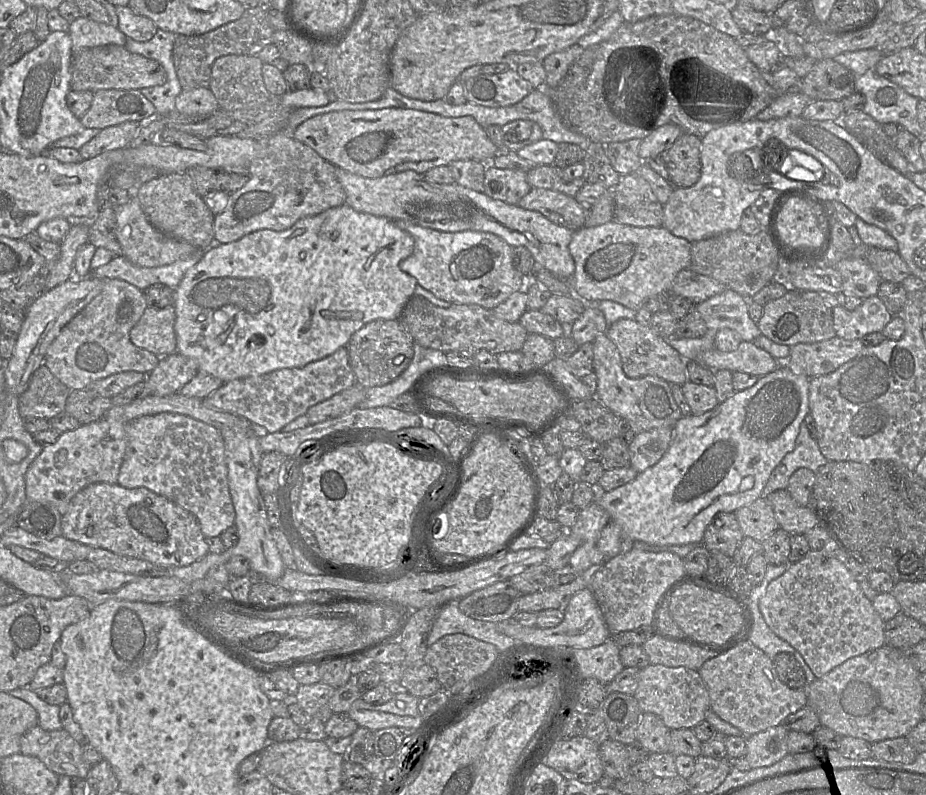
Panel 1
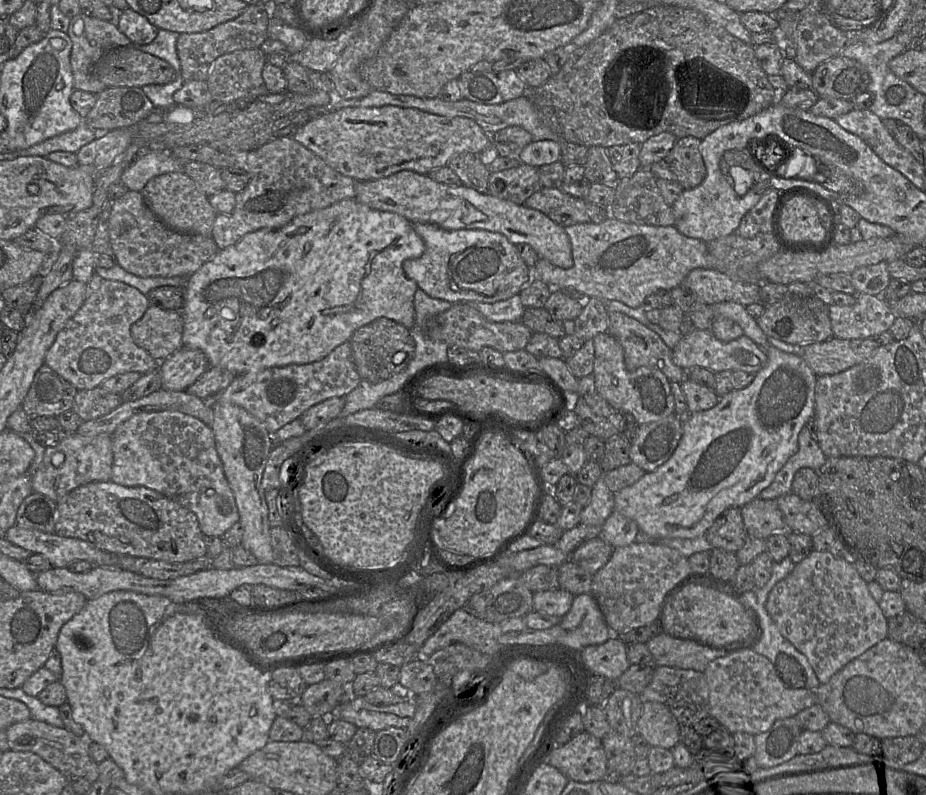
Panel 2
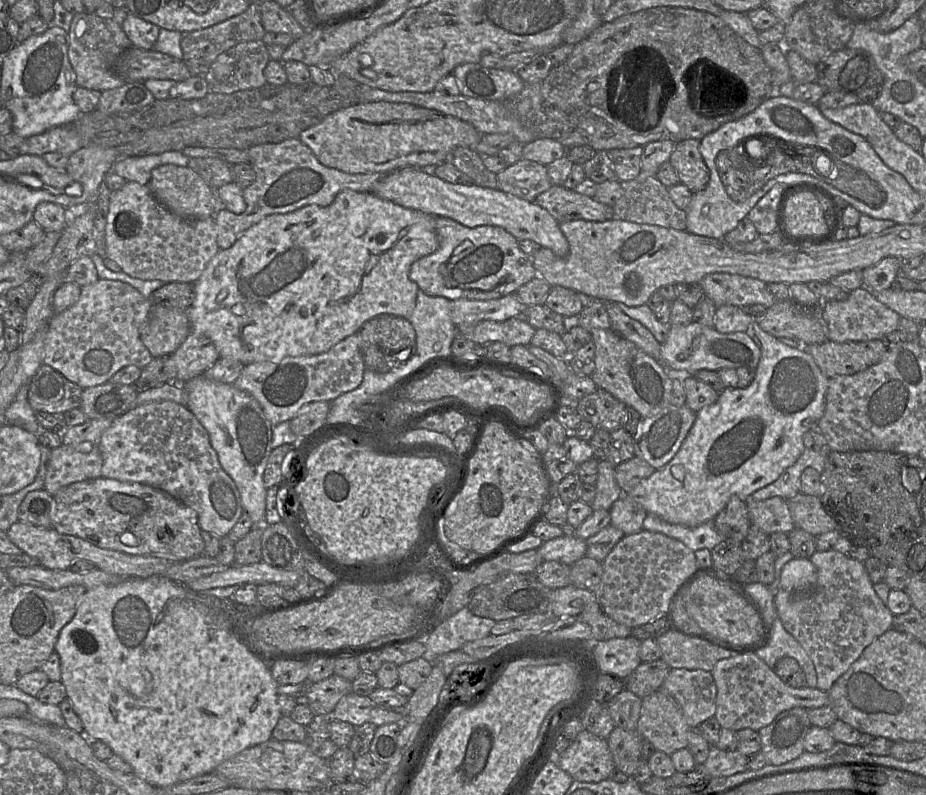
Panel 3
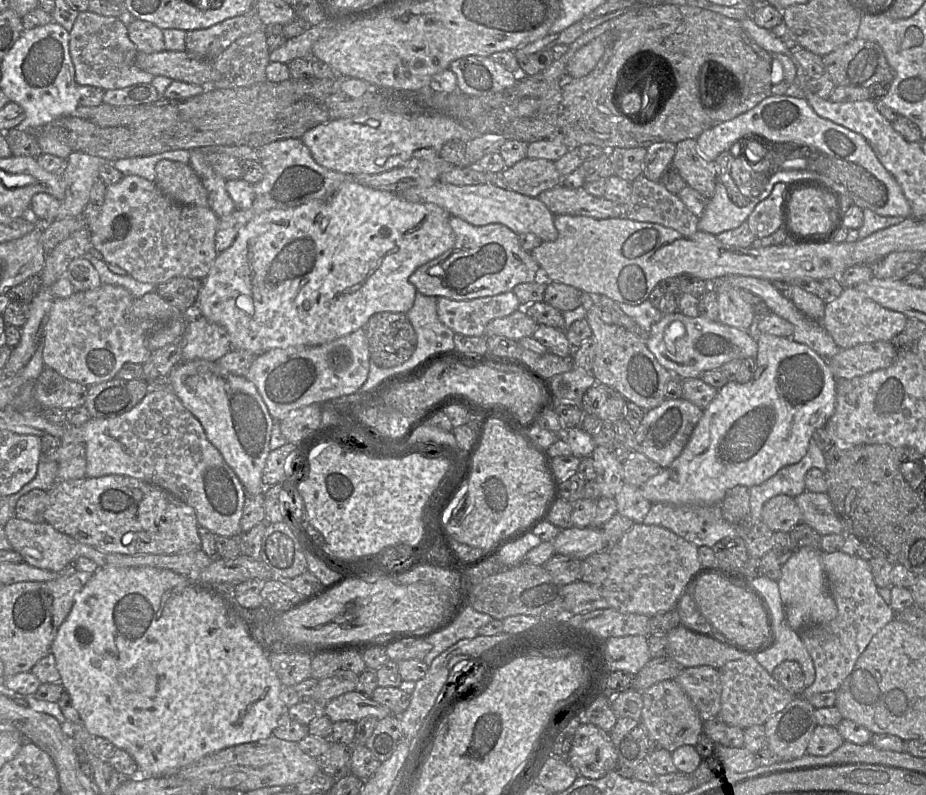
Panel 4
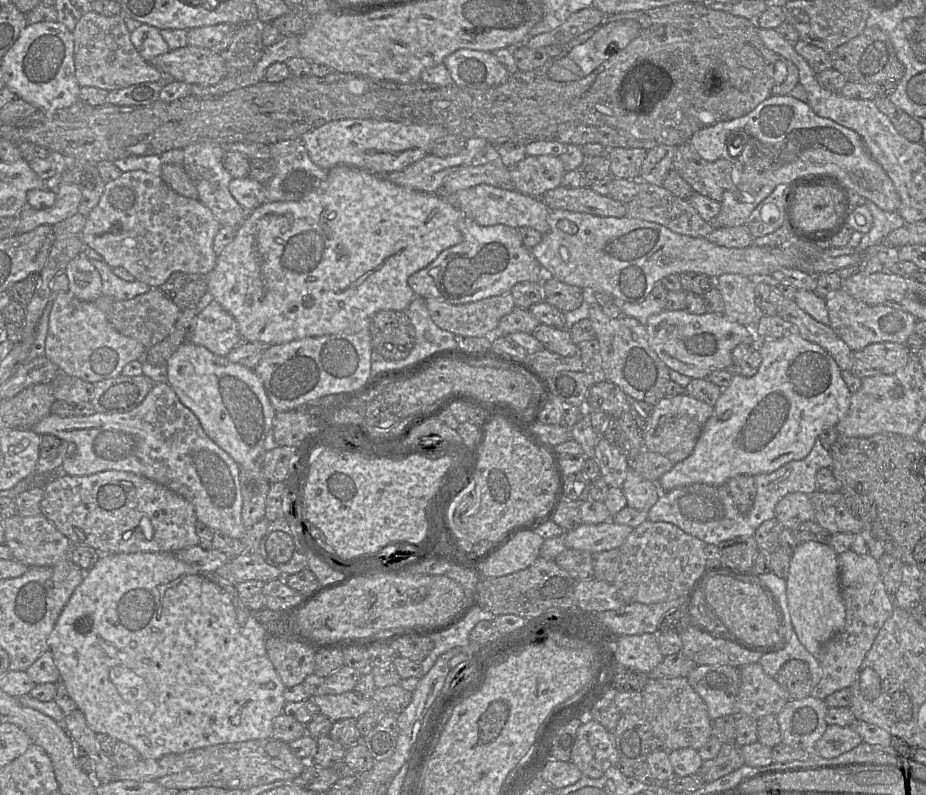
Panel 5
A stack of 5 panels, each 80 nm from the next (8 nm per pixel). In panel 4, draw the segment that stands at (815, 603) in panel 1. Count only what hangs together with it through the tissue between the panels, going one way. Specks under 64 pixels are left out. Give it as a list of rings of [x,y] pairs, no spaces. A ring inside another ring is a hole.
[[[842,551],[822,553],[822,562],[828,590],[834,599],[838,613],[827,624],[809,626],[799,632],[815,667],[816,678],[801,696],[836,691],[851,673],[858,657],[866,649],[872,637],[891,620],[896,613],[878,593],[869,561]]]

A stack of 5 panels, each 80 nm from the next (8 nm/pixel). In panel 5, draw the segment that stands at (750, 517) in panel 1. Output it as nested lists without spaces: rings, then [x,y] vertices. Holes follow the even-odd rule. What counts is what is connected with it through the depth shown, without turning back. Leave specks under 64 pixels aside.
[[[794,492],[784,496],[776,505],[775,518],[784,529],[792,530],[801,522],[814,520],[815,512],[808,494]]]

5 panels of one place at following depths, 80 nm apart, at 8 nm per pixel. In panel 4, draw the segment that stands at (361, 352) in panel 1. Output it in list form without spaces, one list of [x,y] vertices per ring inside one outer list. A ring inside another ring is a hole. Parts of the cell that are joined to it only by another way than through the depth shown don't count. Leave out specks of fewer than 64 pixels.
[[[378,312],[365,325],[370,359],[378,367],[390,368],[406,362],[414,353],[417,334],[401,312]]]

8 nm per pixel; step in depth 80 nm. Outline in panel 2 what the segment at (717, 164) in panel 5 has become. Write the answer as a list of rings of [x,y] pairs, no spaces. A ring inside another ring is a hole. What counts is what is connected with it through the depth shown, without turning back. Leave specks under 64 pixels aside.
[[[693,136],[678,138],[664,158],[684,190],[697,187],[706,177],[706,166],[700,153],[701,141]]]

